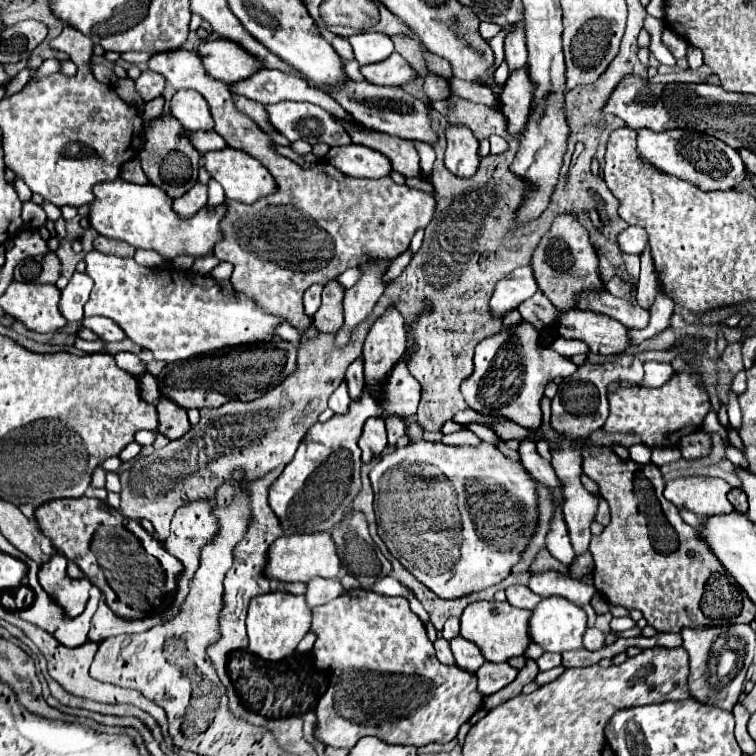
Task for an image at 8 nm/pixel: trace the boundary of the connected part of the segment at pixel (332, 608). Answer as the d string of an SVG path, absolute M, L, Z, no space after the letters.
M352 589L328 605L314 609L312 629L318 639L312 655L318 669L330 669L330 685L316 705L316 739L330 747L352 749L362 737L374 735L398 745L448 743L458 729L482 707L484 695L476 689L476 675L458 665L442 665L426 635L424 623L404 597L386 597L374 591Z

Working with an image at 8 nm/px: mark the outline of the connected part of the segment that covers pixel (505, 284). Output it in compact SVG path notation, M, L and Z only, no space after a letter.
M518 267L496 285L496 291L490 299L490 307L498 317L502 317L506 311L516 309L524 299L530 299L536 291L538 287L536 279L532 277L532 267Z

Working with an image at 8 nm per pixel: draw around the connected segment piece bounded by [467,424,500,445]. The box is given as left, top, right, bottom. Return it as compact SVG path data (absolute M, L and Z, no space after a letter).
M470 424L467 425L467 428L471 431L474 431L482 441L488 441L488 443L492 443L492 445L496 445L496 443L500 443L500 437L492 431L492 429L488 429L488 427L480 427L480 425Z

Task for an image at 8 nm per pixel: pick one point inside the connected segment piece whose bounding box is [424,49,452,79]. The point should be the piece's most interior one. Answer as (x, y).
(441, 67)

